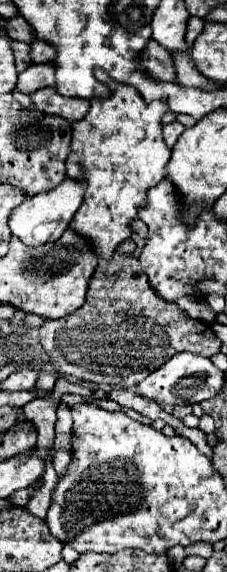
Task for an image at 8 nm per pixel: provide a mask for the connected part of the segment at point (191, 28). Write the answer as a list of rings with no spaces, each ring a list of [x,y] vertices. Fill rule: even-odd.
[[[192,17],[192,19],[188,21],[188,33],[186,33],[186,41],[194,43],[194,41],[196,41],[196,37],[202,33],[202,29],[204,29],[204,21],[202,21],[202,19],[198,19],[198,17]]]

